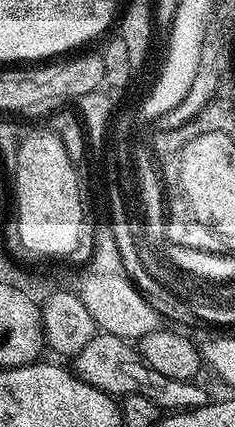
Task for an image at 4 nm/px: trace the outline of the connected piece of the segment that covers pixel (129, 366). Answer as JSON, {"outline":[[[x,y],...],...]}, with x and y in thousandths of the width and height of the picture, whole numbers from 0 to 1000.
{"outline":[[[413,778],[409,789],[383,794],[383,803],[366,803],[366,813],[349,813],[349,822],[323,829],[315,871],[345,892],[430,911],[443,920],[472,920],[494,934],[519,934],[557,920],[621,925],[621,934],[672,944],[689,963],[855,958],[894,939],[881,916],[860,904],[834,902],[830,890],[706,888],[706,878],[655,869],[655,859],[638,859],[596,838],[591,815],[566,813],[502,785],[451,778]]]}

